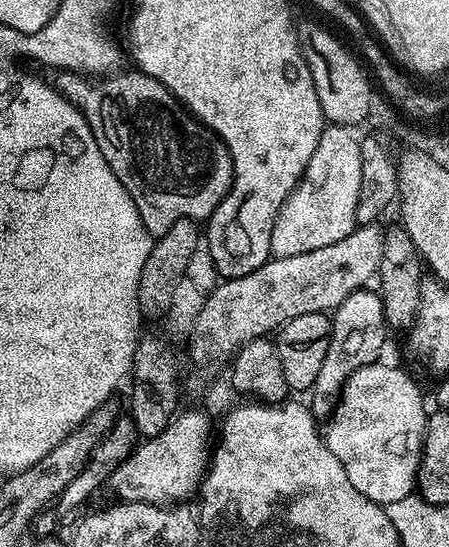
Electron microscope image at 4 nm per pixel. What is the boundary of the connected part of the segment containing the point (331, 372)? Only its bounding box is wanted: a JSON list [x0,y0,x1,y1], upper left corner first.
[311,288,387,419]

